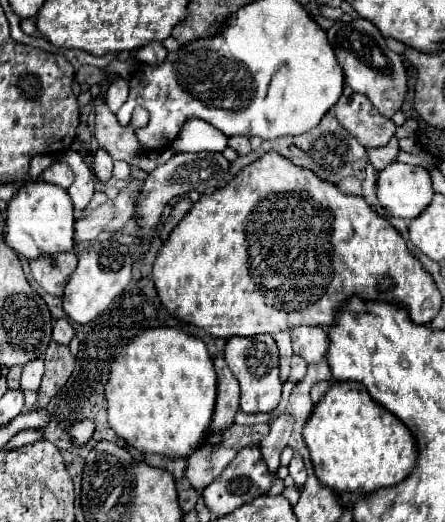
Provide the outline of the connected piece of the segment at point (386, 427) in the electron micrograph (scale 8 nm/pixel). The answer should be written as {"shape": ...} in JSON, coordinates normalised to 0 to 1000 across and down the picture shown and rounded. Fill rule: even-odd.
{"shape":[[[757,730],[735,745],[681,822],[681,841],[694,856],[712,918],[726,921],[726,929],[748,937],[753,944],[793,944],[825,952],[847,937],[906,925],[937,891],[937,856],[928,830],[883,791],[843,772],[829,761],[820,738],[802,730]]]}

